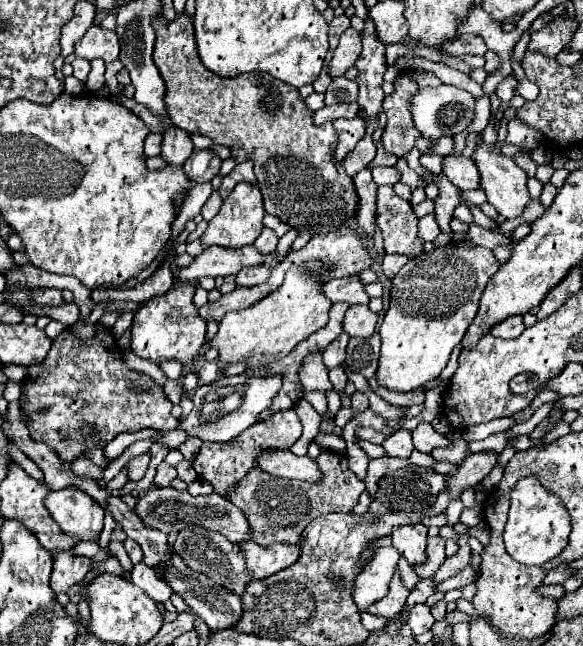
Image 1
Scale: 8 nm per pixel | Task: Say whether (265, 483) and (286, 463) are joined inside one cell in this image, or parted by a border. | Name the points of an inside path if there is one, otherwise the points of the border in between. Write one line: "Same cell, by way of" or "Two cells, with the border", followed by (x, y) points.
Two cells, with the border (258, 466), (260, 469), (276, 477), (318, 484), (323, 479), (323, 473), (317, 459)

